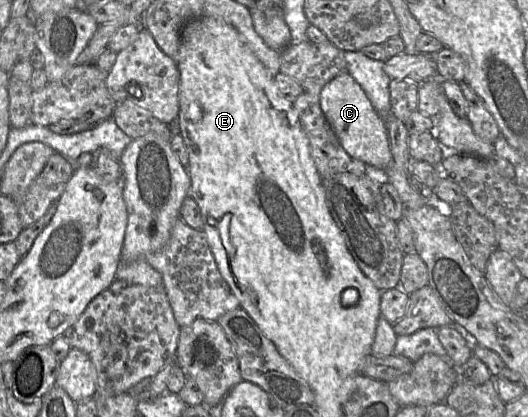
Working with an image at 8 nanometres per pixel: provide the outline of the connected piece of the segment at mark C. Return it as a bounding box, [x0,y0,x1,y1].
[320,72,435,209]

